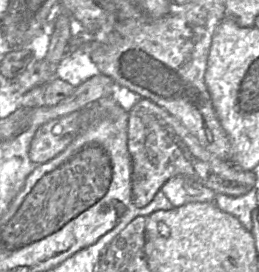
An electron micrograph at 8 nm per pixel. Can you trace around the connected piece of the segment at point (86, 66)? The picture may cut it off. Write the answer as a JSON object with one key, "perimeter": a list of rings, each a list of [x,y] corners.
{"perimeter":[[[83,45],[69,52],[56,67],[56,77],[76,87],[99,74],[100,71],[92,61],[90,53],[91,45]]]}

